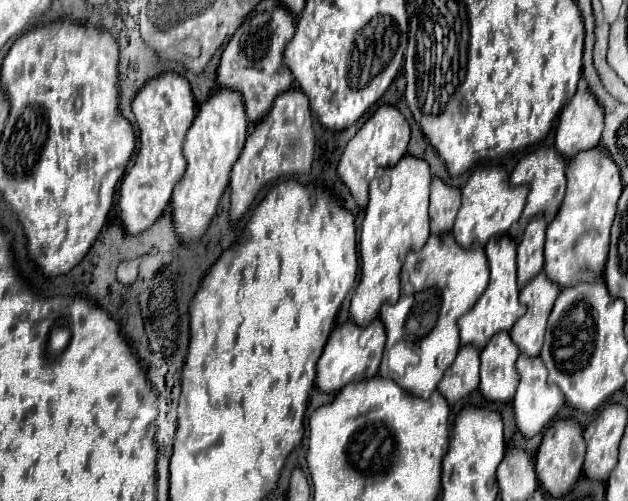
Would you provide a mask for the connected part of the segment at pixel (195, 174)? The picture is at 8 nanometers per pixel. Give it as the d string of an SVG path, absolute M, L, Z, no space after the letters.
M220 88L214 92L204 104L198 106L196 118L186 132L182 150L186 156L186 174L182 180L174 186L172 194L172 216L174 216L174 226L182 242L194 242L198 240L212 216L216 214L218 200L228 186L230 178L230 168L234 166L234 160L238 160L238 152L242 150L242 144L248 136L248 118L244 110L244 100L242 94L230 88Z

